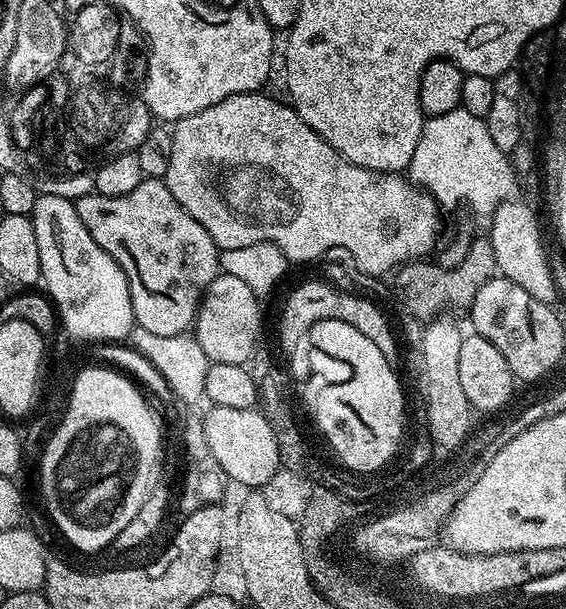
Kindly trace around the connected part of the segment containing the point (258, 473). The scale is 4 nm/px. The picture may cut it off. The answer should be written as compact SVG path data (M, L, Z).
M217 406L213 415L207 415L200 420L212 456L218 456L226 471L237 476L238 480L243 480L247 490L262 490L262 487L268 482L270 484L280 472L278 444L270 425L270 417L265 411L258 411L257 407Z

